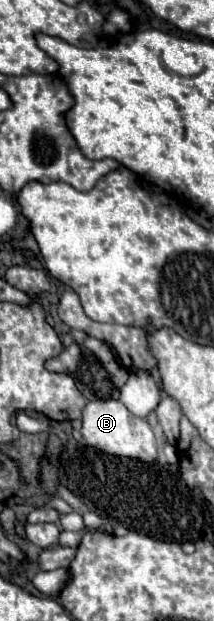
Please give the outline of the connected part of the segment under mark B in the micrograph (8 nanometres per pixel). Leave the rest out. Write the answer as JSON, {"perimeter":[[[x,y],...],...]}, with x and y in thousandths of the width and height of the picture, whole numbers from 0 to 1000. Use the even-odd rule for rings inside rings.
{"perimeter":[[[537,643],[416,646],[388,659],[379,700],[416,720],[435,720],[472,729],[500,729],[528,736],[640,739],[668,746],[734,742],[734,710],[724,710],[715,691],[696,688],[696,681],[678,675],[612,668],[612,662],[593,662],[593,655],[575,655],[565,646],[537,646]]]}

